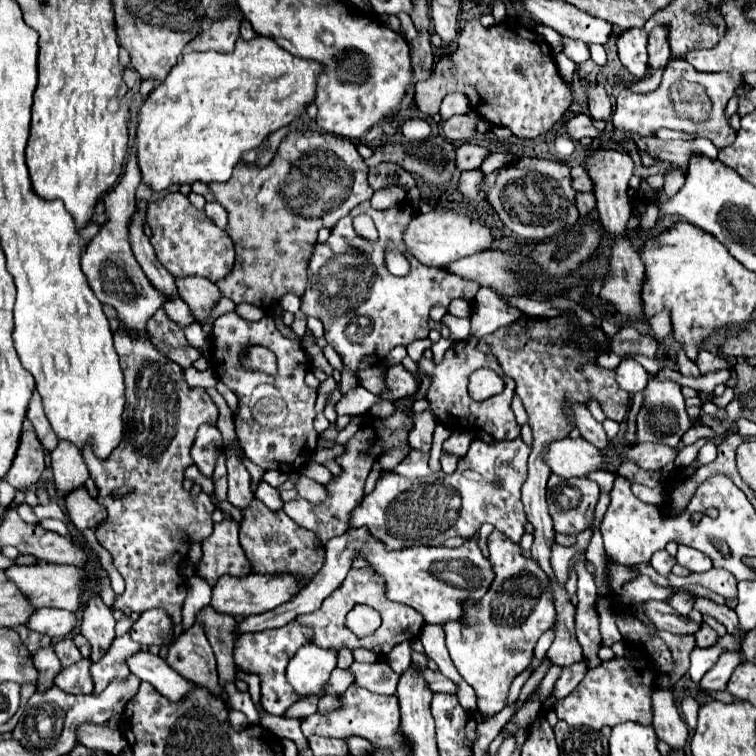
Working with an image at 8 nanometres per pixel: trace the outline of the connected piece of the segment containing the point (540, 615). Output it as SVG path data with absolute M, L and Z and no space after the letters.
M500 530L488 536L488 560L494 572L492 586L480 602L468 606L464 624L446 622L444 632L454 666L480 698L480 712L484 712L484 716L494 716L506 706L514 678L530 666L538 638L552 628L556 606L550 578L540 570L540 564L524 556L522 546L504 538Z

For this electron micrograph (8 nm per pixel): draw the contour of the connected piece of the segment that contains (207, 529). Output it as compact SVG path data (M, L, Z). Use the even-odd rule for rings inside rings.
M120 324L118 332L114 334L114 348L120 356L120 368L126 382L126 400L130 400L130 408L124 410L122 442L108 458L96 458L92 454L92 446L88 446L88 450L82 450L90 476L94 478L100 490L98 500L108 512L106 520L96 528L96 536L100 544L112 554L112 562L126 582L124 594L116 596L112 608L130 608L132 612L162 608L166 614L170 614L172 624L178 626L182 622L182 604L186 598L186 582L182 580L178 570L180 562L186 560L186 548L190 546L188 532L192 532L192 542L206 538L212 532L212 512L216 508L212 502L192 502L190 494L182 488L182 474L186 466L194 464L190 448L196 440L196 430L202 424L216 426L218 410L216 406L212 406L206 390L190 388L182 378L182 368L176 366L172 360L164 358L160 352L156 352L148 338L134 340L128 334L124 334L124 326ZM120 486L130 486L132 492L122 498L114 498L112 492Z

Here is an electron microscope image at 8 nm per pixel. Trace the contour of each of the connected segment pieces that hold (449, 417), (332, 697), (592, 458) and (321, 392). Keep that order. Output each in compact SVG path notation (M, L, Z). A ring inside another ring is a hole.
M466 338L466 340L456 342L452 348L446 350L446 354L444 354L440 364L434 364L432 360L422 358L418 362L418 368L420 368L420 372L416 374L418 382L420 382L422 374L432 376L432 386L430 386L430 390L426 394L426 400L430 402L430 408L436 412L438 420L442 424L446 424L450 430L480 428L480 430L486 430L488 434L492 434L496 440L512 440L512 438L520 436L520 426L516 424L514 412L510 408L512 396L514 396L514 382L512 382L512 378L502 374L502 368L500 368L496 358L486 356L486 354L476 350L476 338ZM478 368L494 370L506 384L504 392L500 392L500 394L496 394L496 396L492 396L492 398L488 398L484 402L472 400L470 394L468 394L468 378Z
M326 694L326 696L322 696L320 702L318 702L318 712L328 714L328 710L340 708L340 698L342 698L342 694Z
M564 438L550 444L546 462L554 474L562 478L588 476L594 470L604 470L608 466L602 450L586 442L584 438Z
M326 378L324 382L320 382L318 386L318 400L316 400L316 410L322 412L326 408L326 402L328 402L328 394L336 390L336 380L334 378Z

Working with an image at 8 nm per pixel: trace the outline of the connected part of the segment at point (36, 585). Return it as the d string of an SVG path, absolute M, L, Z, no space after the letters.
M38 564L38 566L10 566L4 570L8 580L14 582L22 594L32 602L34 608L50 606L50 608L64 608L76 612L82 602L82 590L86 588L84 572L76 566L58 566L58 564Z

